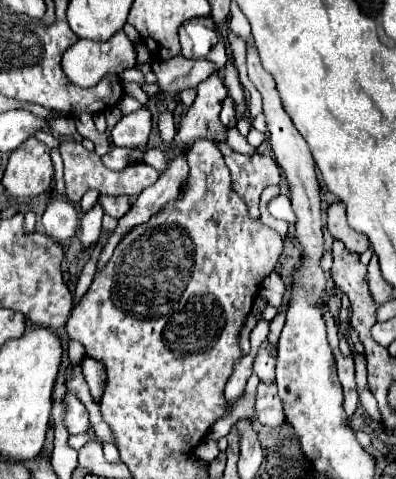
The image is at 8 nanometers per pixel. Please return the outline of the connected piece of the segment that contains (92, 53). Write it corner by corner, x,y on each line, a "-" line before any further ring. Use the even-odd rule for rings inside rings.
119,30
117,34
113,34
113,38
109,38
107,42
95,42
95,40
77,40
77,44
73,48
69,48
63,54
61,66
63,72
67,74
67,78
71,82
75,82
81,88
91,88
95,86
105,74
121,74
127,68
133,68
137,64
137,50
135,44
125,36
123,30

